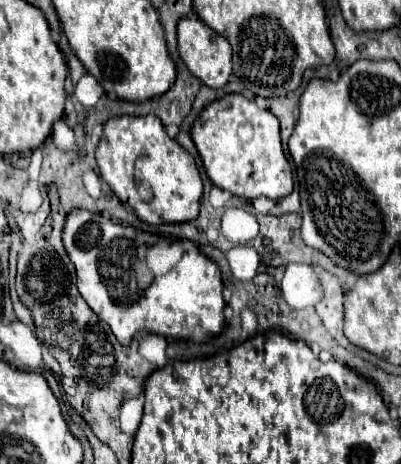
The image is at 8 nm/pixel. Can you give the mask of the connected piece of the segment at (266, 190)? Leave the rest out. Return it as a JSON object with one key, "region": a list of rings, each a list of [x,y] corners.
{"region":[[[232,92],[210,102],[194,120],[190,136],[208,178],[218,188],[232,192],[232,196],[244,200],[258,196],[280,200],[292,192],[292,168],[282,150],[280,122],[270,110],[258,108],[254,100]]]}

